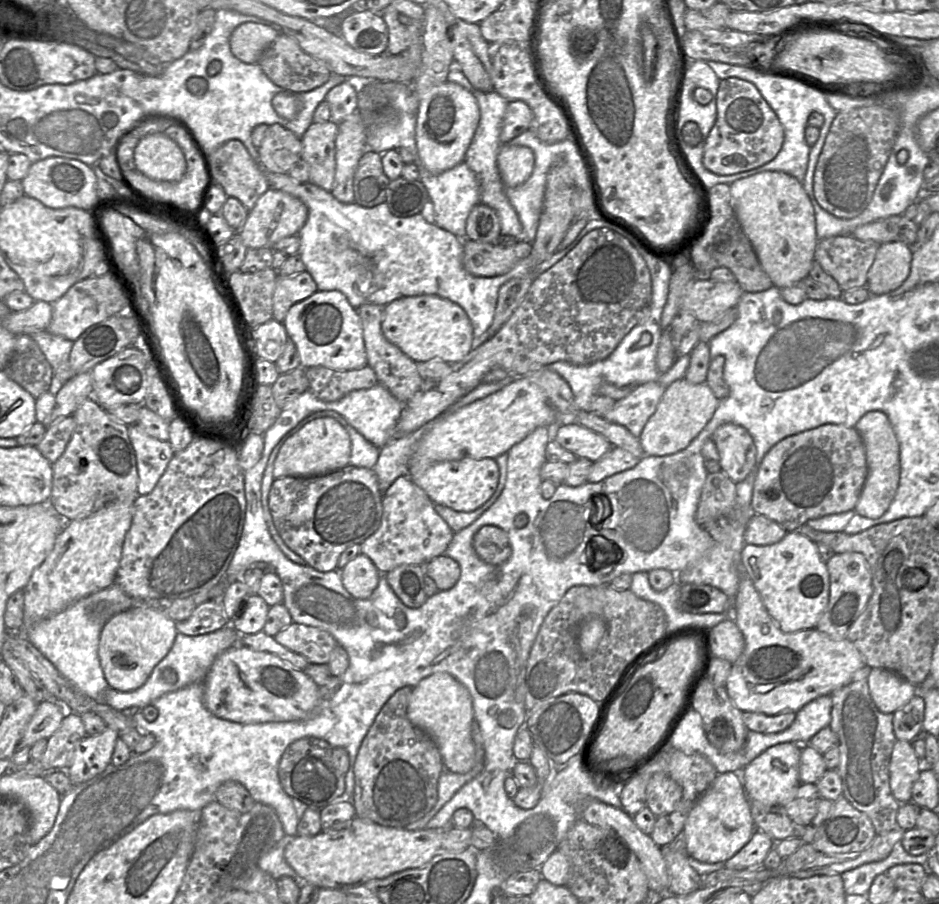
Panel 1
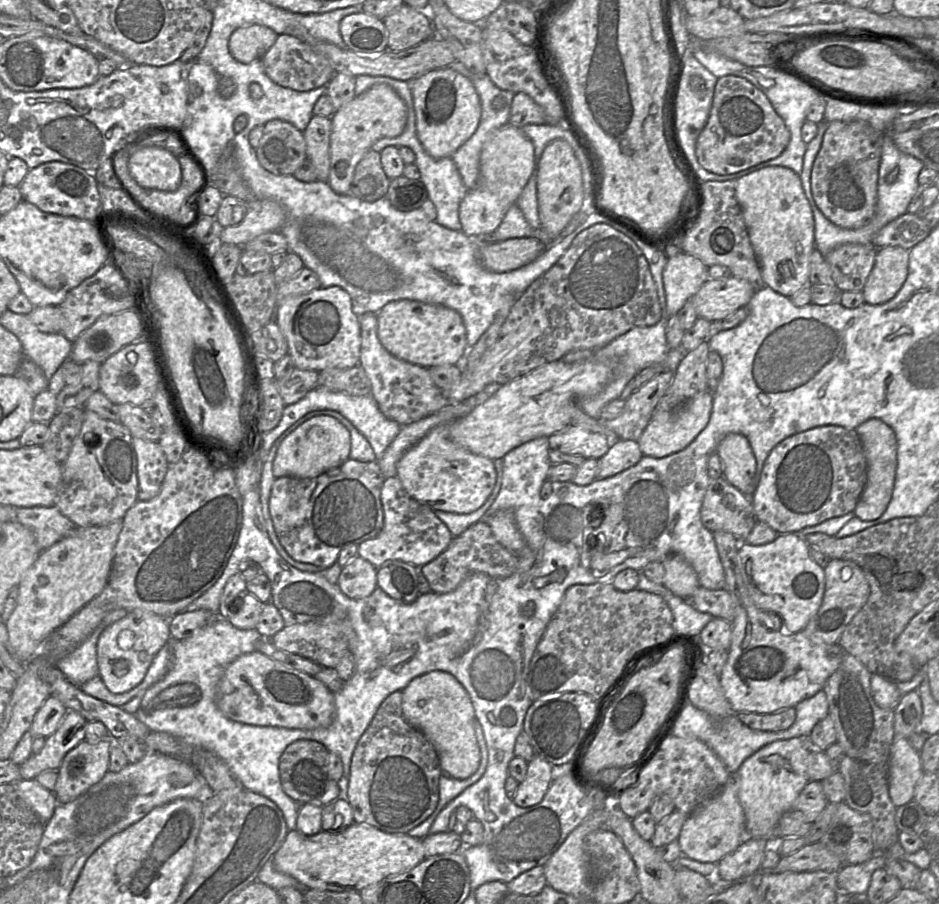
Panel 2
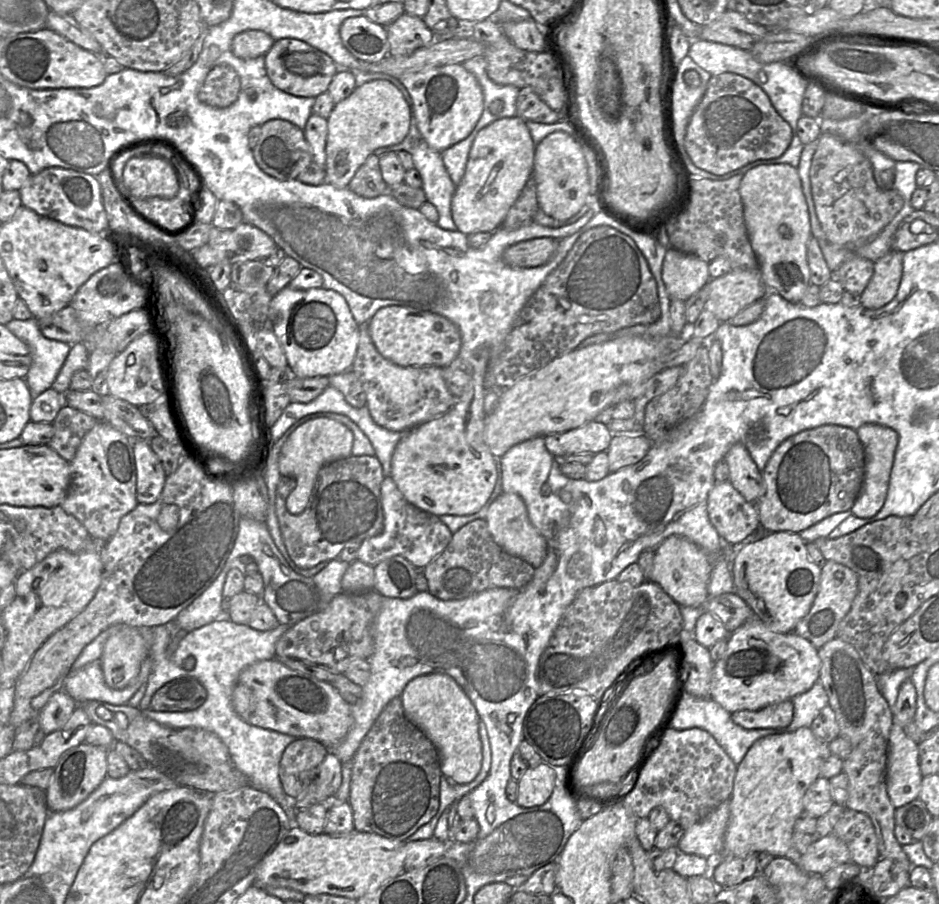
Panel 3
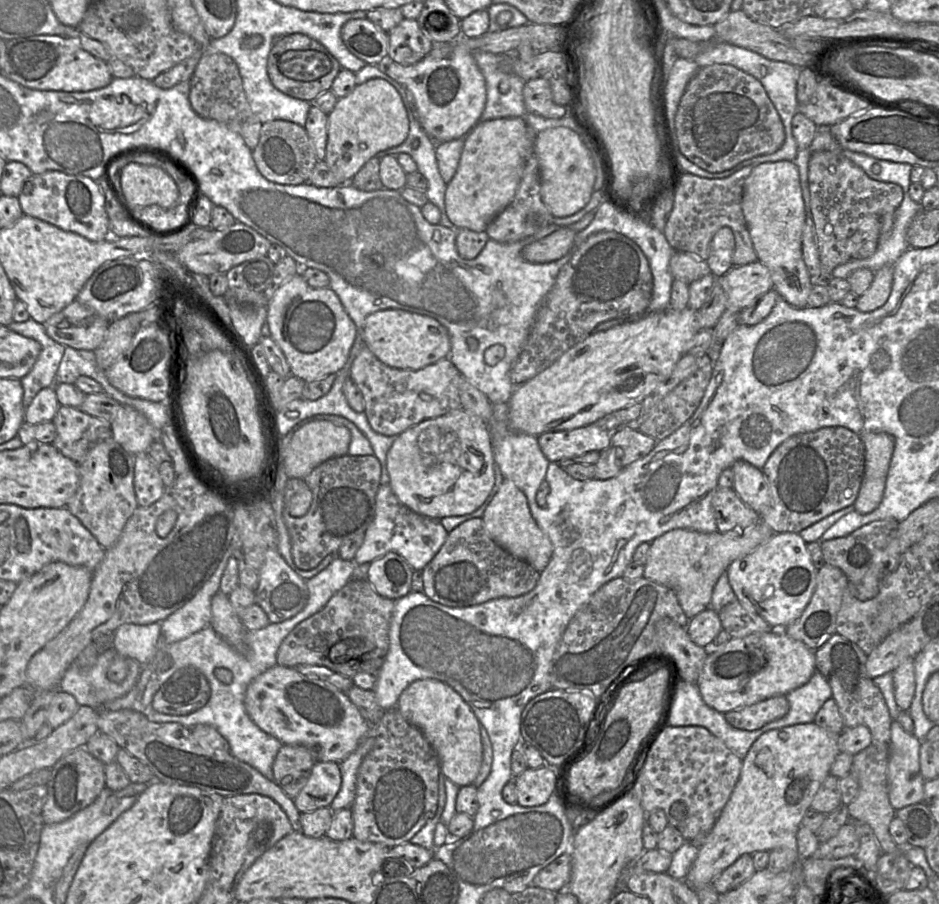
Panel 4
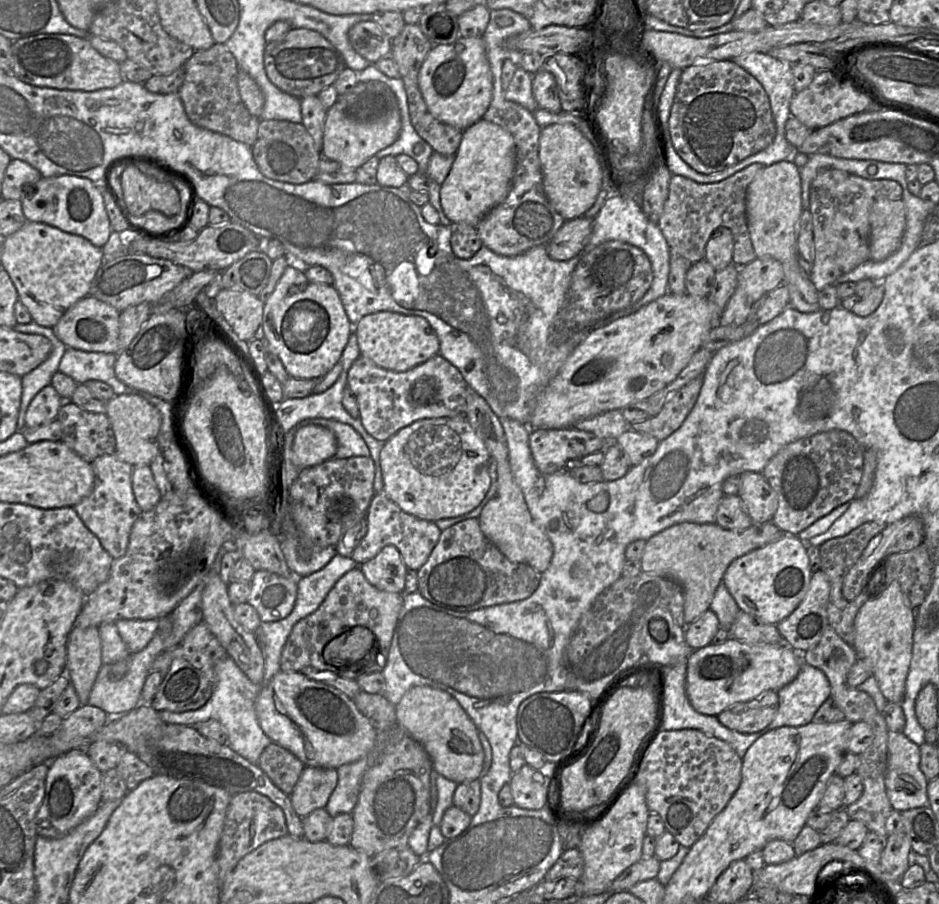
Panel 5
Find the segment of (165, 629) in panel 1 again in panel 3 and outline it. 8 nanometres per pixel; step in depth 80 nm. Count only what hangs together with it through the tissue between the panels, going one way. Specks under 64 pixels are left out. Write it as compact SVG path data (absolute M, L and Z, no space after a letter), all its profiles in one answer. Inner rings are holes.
M123 625L107 639L100 659L102 661L104 679L109 687L123 689L138 675L141 664L150 655L152 642L150 628Z

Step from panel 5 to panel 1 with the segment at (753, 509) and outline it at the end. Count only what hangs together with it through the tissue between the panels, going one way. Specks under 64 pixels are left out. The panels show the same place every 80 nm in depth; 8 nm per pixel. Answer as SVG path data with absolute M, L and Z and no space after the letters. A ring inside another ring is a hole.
M734 423L720 425L713 433L722 471L734 482L743 481L756 461L756 449L749 432Z

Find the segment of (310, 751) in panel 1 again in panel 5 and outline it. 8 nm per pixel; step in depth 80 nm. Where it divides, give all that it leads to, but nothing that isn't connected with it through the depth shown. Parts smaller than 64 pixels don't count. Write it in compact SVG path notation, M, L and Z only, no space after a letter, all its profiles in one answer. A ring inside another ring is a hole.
M272 742L260 755L258 767L290 796L306 766L291 752Z

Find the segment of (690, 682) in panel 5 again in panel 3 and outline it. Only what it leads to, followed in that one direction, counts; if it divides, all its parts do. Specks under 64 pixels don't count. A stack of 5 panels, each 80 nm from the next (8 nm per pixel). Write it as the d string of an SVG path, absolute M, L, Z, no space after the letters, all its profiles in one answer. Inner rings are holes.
M754 615L729 635L725 654L714 662L710 698L731 714L740 710L760 710L792 700L795 696L810 690L819 681L820 668L818 649L808 640L795 633L774 632Z

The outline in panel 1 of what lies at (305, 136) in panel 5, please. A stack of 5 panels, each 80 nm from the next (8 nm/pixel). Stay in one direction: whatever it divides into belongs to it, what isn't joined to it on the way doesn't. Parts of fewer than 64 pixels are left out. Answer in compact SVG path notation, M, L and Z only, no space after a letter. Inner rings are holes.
M272 124L257 150L259 163L265 171L287 174L302 157L302 142L289 129Z

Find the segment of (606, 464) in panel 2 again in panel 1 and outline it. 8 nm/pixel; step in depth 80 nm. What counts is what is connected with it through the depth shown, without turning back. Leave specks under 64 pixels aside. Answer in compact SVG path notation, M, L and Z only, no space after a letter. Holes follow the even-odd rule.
M613 447L607 455L594 462L587 482L596 483L614 474L635 467L639 463L640 457L629 451Z

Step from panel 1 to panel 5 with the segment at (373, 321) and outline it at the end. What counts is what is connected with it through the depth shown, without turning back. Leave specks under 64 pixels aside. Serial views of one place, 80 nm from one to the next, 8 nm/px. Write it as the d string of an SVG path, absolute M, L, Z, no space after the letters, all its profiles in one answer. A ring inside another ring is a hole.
M440 354L404 372L381 368L369 358L360 356L348 372L347 386L357 400L363 427L371 436L383 442L421 419L466 415L469 387L461 372Z

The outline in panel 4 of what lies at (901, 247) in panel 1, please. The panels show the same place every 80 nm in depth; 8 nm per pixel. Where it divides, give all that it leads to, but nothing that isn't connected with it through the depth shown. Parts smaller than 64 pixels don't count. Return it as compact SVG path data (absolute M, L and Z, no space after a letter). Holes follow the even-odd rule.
M885 265L876 272L870 287L858 298L856 309L872 312L883 306L892 289L894 265Z

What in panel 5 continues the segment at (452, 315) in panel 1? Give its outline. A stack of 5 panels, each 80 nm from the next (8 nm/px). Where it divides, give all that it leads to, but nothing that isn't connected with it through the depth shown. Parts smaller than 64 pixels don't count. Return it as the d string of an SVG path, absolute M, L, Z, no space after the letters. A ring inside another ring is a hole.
M380 311L365 315L353 326L360 356L372 360L377 366L395 372L407 371L439 354L439 340L429 322L415 315Z

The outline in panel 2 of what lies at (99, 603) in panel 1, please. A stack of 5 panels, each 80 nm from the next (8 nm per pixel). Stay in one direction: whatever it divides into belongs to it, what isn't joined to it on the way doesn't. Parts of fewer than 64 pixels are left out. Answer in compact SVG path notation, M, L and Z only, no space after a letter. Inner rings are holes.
M124 609L110 611L86 640L57 661L56 666L69 681L81 686L99 675L97 661L99 637L106 627L127 614Z

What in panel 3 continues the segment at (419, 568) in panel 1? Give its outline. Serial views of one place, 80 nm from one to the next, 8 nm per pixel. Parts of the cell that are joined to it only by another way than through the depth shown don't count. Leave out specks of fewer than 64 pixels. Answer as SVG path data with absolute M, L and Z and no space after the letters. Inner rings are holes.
M402 556L388 558L374 566L374 590L382 596L407 599L416 594L418 571Z

